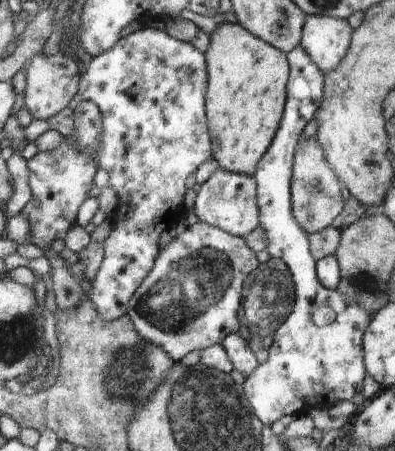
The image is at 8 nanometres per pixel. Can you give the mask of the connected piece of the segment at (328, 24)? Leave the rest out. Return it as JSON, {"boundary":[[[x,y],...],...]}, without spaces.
{"boundary":[[[307,16],[302,49],[324,74],[333,72],[352,47],[353,30],[346,20],[328,16]]]}

